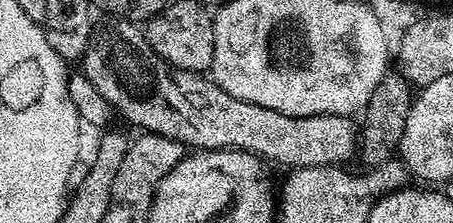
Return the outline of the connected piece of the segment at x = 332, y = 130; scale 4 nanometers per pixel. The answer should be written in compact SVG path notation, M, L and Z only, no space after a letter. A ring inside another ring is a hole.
M103 19L96 24L89 47L81 58L81 71L105 95L116 114L119 113L131 125L136 125L143 133L165 135L192 150L200 149L244 149L246 153L256 153L268 163L276 161L287 165L288 170L307 167L342 166L357 153L357 125L351 117L341 115L309 115L294 117L281 115L281 111L269 111L269 107L257 107L257 103L245 103L229 91L215 84L210 76L190 73L173 67L153 51L147 42L146 32L136 22L122 19Z

